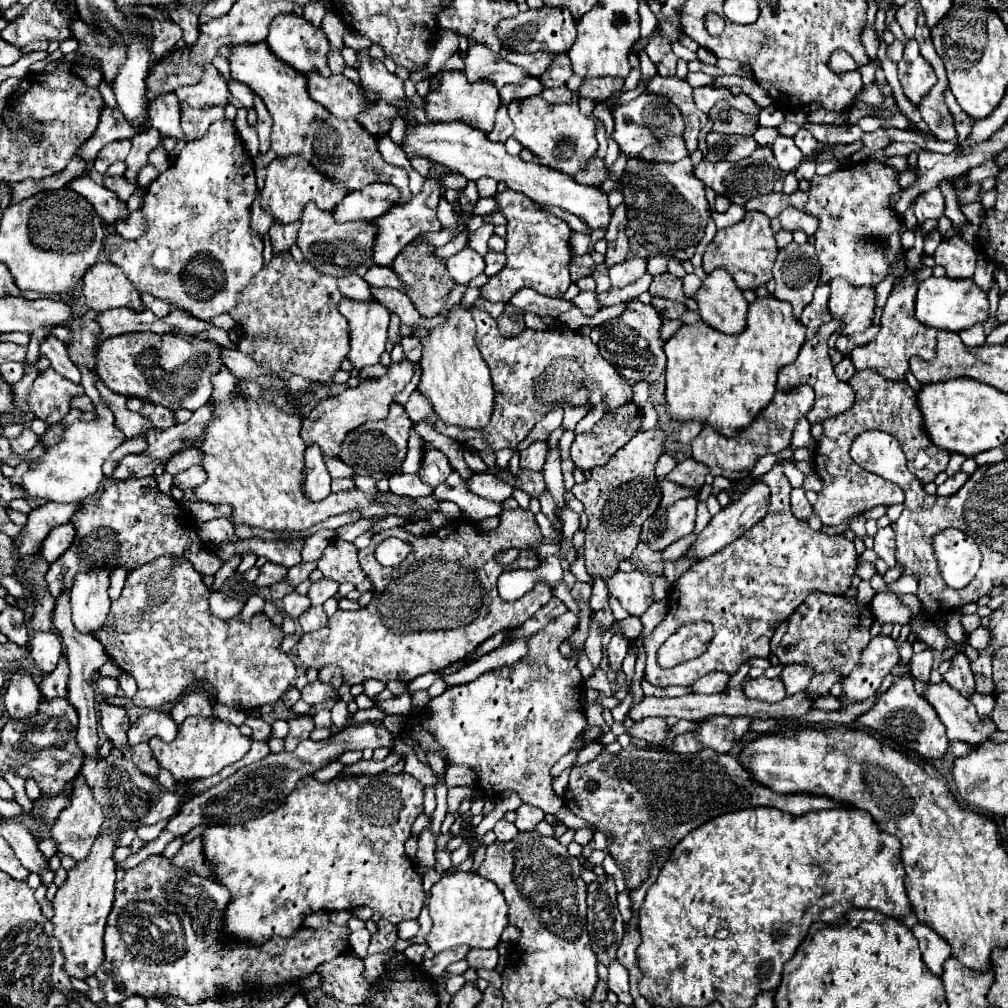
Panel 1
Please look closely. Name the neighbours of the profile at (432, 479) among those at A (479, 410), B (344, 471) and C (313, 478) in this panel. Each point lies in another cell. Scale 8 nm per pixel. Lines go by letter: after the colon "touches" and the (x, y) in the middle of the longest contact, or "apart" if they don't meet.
A: apart
B: apart
C: apart

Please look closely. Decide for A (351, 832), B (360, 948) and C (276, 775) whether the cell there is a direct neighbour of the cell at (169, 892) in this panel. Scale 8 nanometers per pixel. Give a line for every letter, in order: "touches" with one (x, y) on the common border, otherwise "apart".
A: touches (237, 938)
B: touches (348, 940)
C: touches (143, 860)

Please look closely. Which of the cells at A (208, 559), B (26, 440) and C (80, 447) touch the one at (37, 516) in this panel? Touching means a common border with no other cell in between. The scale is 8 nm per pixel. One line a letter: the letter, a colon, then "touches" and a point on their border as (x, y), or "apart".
A: touches (76, 511)
B: apart
C: touches (63, 502)

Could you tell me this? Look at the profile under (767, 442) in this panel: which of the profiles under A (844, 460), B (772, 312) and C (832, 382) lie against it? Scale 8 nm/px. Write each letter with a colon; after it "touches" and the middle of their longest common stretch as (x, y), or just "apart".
A: apart
B: touches (741, 428)
C: touches (798, 385)

